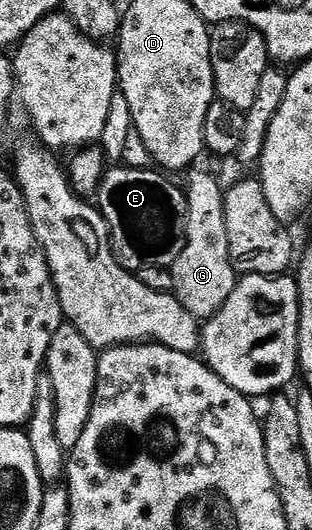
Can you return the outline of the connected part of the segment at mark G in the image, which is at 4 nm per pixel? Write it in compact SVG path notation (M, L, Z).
M211 173L190 174L191 182L185 185L187 194L187 242L177 259L177 263L170 268L174 296L197 319L210 319L215 312L229 299L229 295L235 290L237 274L235 266L231 264L229 255L229 235L225 231L225 207L223 206L224 186L219 186L219 181Z

